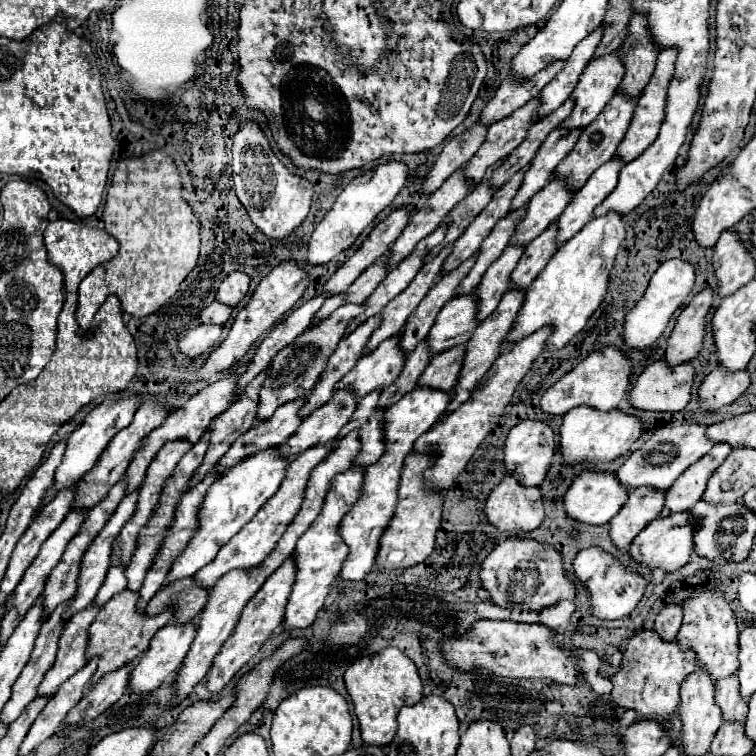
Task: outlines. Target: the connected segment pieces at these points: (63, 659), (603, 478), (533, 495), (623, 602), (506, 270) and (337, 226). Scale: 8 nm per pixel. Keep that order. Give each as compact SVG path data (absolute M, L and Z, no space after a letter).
M90 604L90 608L84 608L78 612L78 616L72 616L70 622L64 626L62 638L60 638L60 650L56 656L56 662L52 670L46 674L44 682L38 686L40 696L54 696L58 686L66 682L70 676L74 676L82 666L88 664L88 628L94 622L94 616L102 608L98 604Z
M586 470L574 478L564 496L566 514L586 524L606 524L626 504L626 496L628 488L618 484L614 472Z
M506 474L486 502L486 516L500 532L524 534L544 520L542 488L526 488L516 476Z
M598 546L584 548L578 552L574 560L574 574L580 578L580 582L588 586L592 596L592 614L602 620L616 620L628 616L640 602L646 588L646 580L642 574L638 574L636 570L632 570L630 566L626 566L624 562L620 562L610 552Z
M526 244L508 246L504 254L486 270L482 282L478 284L478 320L488 318L496 306L500 304L504 292L510 288L510 272L514 272L518 260L522 258L522 252L526 250Z
M386 162L376 166L370 176L356 176L336 198L332 210L324 216L324 220L316 226L312 238L310 238L310 250L308 250L308 264L326 264L342 250L350 248L354 240L362 234L366 226L372 224L372 220L396 198L396 194L402 190L402 186L408 180L408 166L404 162Z

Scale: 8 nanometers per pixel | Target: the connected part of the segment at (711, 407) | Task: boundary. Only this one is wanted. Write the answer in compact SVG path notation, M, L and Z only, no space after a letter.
M716 366L700 384L698 398L702 408L708 412L716 412L726 404L732 404L738 396L746 392L750 386L750 374L742 372L726 372L726 368Z

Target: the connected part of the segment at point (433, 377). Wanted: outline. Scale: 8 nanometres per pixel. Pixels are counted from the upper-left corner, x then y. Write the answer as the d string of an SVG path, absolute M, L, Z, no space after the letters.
M454 346L452 350L440 352L428 364L426 374L420 376L420 386L432 386L446 392L452 390L460 374L462 360L464 360L464 346Z

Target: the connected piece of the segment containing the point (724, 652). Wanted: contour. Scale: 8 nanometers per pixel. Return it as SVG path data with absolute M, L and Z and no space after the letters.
M702 588L702 592L694 598L686 598L682 602L684 620L682 628L676 636L682 648L692 648L698 656L698 664L704 666L712 680L730 676L738 670L738 624L730 602L726 600L726 592Z

